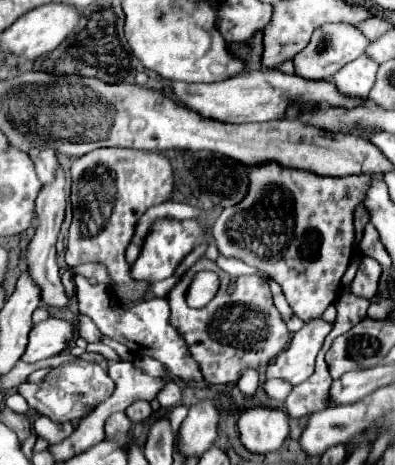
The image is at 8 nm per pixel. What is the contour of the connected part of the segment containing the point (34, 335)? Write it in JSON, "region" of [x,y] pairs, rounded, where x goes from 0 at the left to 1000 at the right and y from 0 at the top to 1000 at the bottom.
{"region":[[[119,684],[89,697],[73,714],[73,740],[63,761],[53,766],[58,778],[99,778],[109,770],[154,761],[170,753],[185,727],[185,701],[154,684]]]}

